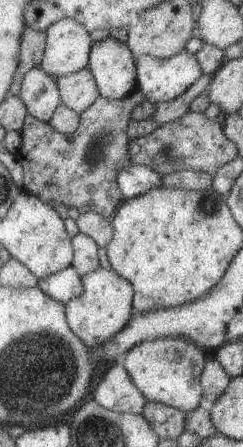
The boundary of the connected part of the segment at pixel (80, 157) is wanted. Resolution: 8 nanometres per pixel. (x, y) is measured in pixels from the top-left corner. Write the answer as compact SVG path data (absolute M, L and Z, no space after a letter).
M137 89L122 99L106 99L99 95L86 110L80 113L80 124L72 134L58 133L50 124L38 121L27 114L19 131L22 144L16 153L16 158L23 172L22 188L42 200L49 198L62 203L64 207L74 207L78 213L91 211L100 214L103 218L111 219L122 203L120 190L116 186L116 174L118 174L118 170L131 164L127 152L127 143L130 139L126 135L113 135L112 120L124 122L124 126L126 126L133 109L145 101L144 94Z

